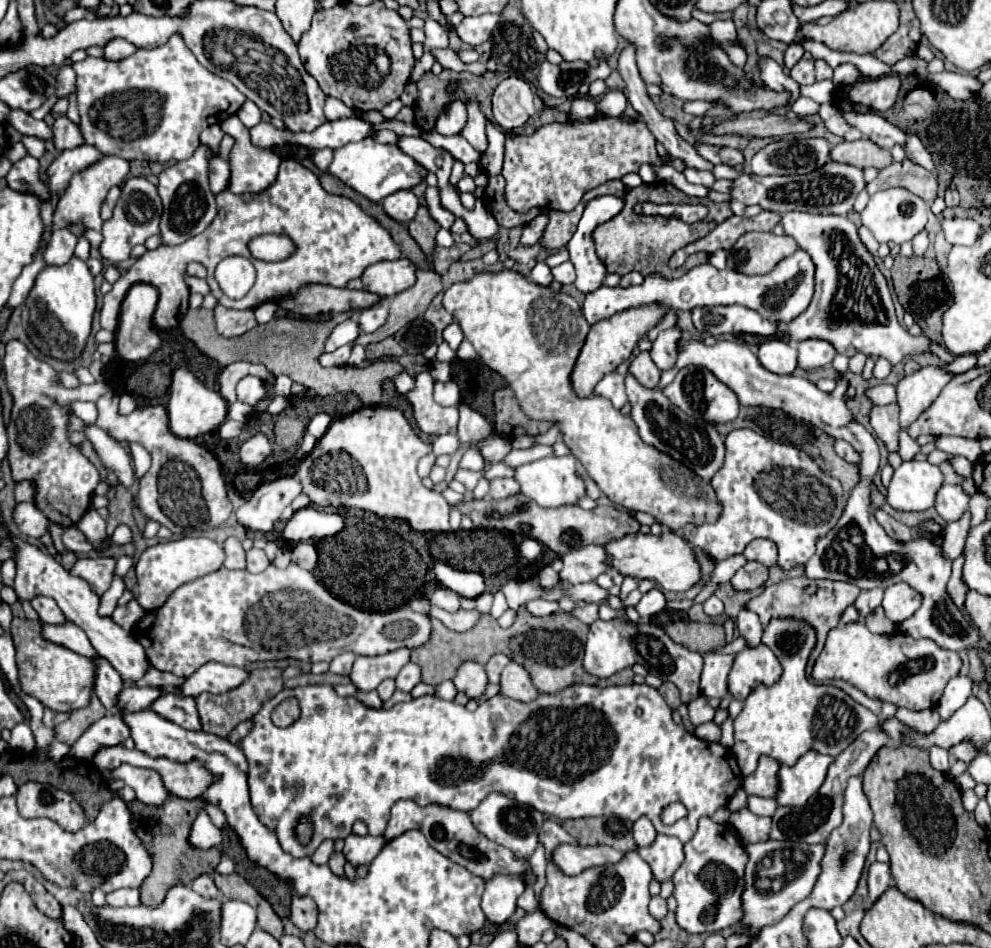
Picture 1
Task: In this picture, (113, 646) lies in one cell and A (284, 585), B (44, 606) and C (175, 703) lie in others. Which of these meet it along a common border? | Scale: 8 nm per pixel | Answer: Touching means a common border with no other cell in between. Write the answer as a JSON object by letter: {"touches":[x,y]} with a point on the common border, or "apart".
{"A":{"touches":[141,645]},"B":{"touches":[56,604]},"C":"apart"}

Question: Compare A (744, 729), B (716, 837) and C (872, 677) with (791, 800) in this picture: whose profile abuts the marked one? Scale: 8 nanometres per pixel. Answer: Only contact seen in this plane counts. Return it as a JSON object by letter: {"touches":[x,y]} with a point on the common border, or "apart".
{"A":{"touches":[806,752]},"B":"apart","C":"apart"}

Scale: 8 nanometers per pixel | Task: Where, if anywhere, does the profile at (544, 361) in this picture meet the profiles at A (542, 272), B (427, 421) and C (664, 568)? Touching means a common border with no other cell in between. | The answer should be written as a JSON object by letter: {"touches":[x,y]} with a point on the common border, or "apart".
{"A":{"touches":[539,284]},"B":"apart","C":{"touches":[671,530]}}

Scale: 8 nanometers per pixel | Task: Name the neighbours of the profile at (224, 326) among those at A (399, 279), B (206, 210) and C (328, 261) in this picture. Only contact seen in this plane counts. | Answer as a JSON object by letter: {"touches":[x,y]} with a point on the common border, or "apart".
{"A":"apart","B":"apart","C":{"touches":[235,308]}}

